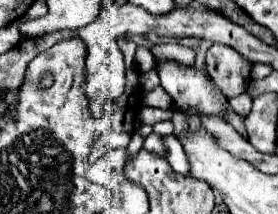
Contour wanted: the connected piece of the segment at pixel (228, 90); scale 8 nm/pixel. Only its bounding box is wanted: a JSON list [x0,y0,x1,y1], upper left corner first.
[206,43,252,99]

